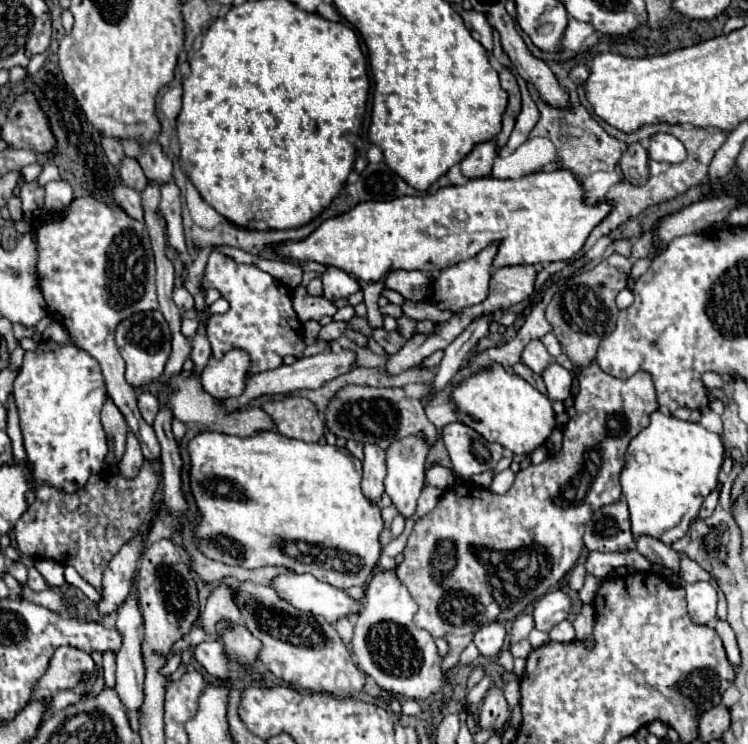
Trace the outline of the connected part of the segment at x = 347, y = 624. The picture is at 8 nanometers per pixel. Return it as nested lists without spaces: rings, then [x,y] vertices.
[[[339,620],[337,622],[337,632],[339,632],[339,636],[343,638],[343,642],[347,644],[347,650],[351,652],[351,638],[353,638],[353,622],[351,620]]]

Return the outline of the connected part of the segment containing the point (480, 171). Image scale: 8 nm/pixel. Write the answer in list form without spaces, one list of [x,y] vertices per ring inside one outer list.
[[[495,140],[489,142],[481,142],[477,144],[461,162],[461,172],[467,178],[481,178],[481,176],[489,176],[491,168],[493,168],[493,160],[497,156],[497,146]]]

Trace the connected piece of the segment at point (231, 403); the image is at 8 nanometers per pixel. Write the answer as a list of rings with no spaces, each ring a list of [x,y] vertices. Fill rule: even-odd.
[[[327,350],[323,354],[317,354],[317,356],[309,356],[309,358],[299,358],[295,360],[291,366],[279,366],[275,370],[267,370],[267,372],[261,372],[261,374],[253,374],[249,380],[247,380],[247,386],[245,386],[245,392],[237,398],[227,398],[227,400],[221,400],[223,406],[227,410],[237,410],[237,408],[243,408],[247,406],[253,398],[259,398],[263,394],[291,394],[295,390],[313,390],[313,388],[319,388],[323,386],[325,382],[349,372],[355,368],[355,360],[357,360],[357,354],[353,350]]]

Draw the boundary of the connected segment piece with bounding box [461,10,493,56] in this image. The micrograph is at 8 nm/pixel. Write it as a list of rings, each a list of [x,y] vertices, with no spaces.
[[[471,10],[471,12],[461,12],[461,16],[463,16],[465,26],[471,30],[473,38],[475,38],[477,42],[481,42],[481,46],[483,46],[483,48],[487,50],[487,54],[491,56],[493,36],[491,36],[491,26],[489,26],[489,22],[485,20],[485,16],[477,14],[475,10]]]

